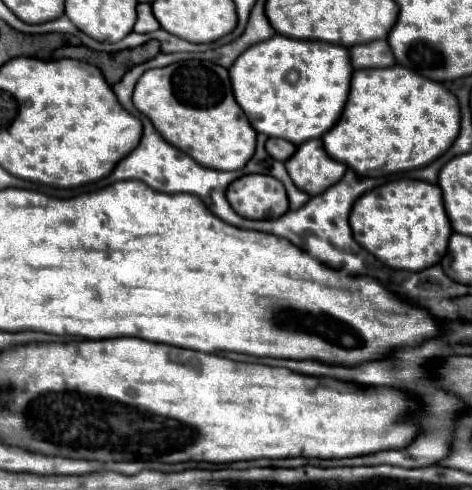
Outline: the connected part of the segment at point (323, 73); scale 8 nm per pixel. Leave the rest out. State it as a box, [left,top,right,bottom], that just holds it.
[228,35,354,145]

